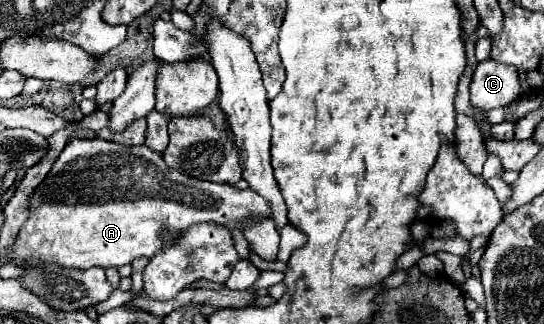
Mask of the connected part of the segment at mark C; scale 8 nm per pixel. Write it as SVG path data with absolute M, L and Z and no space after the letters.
M487 59L473 71L469 85L471 105L481 111L505 107L519 95L519 89L519 75L515 67Z

